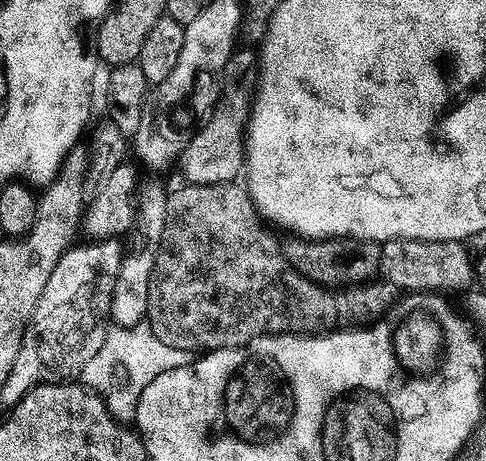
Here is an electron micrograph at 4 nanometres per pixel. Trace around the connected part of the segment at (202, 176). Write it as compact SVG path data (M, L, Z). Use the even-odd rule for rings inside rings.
M237 49L222 71L222 93L219 105L208 123L201 125L193 138L187 139L178 166L184 169L189 183L194 186L235 182L246 166L246 135L252 101L256 98L256 87L260 80L260 63L255 50Z

